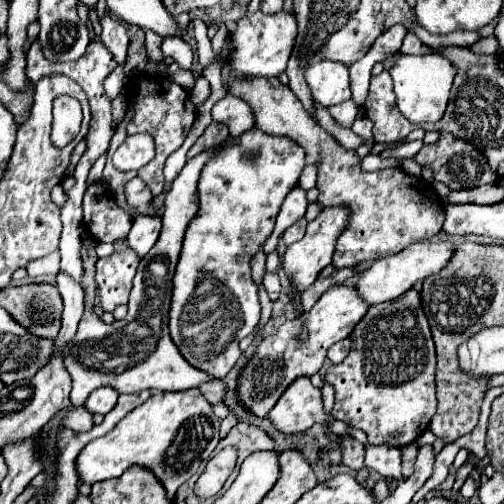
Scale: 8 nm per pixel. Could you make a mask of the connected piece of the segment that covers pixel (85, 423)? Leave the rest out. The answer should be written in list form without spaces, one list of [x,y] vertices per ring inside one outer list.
[[[79,406],[79,408],[67,410],[61,424],[69,430],[75,430],[75,432],[87,432],[93,428],[93,416],[83,406]]]

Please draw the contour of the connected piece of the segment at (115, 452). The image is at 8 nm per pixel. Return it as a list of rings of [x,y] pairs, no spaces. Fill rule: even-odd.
[[[197,388],[183,390],[183,392],[155,392],[147,402],[143,402],[135,410],[131,410],[131,414],[127,414],[123,420],[119,420],[111,432],[107,432],[105,436],[101,436],[97,440],[91,440],[81,450],[81,454],[75,462],[79,480],[81,480],[81,484],[95,484],[101,480],[119,478],[131,466],[143,466],[143,468],[151,470],[155,474],[155,478],[159,478],[159,482],[163,482],[163,486],[167,490],[167,498],[173,500],[179,486],[183,482],[187,482],[191,476],[195,476],[201,462],[205,462],[211,456],[213,448],[219,442],[219,424],[221,424],[221,420],[213,414],[211,404],[203,398],[203,394]]]

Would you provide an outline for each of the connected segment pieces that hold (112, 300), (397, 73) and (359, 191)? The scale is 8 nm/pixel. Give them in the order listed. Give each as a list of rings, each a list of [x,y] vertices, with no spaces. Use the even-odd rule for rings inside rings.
[[[133,250],[115,252],[109,258],[97,260],[97,288],[99,288],[99,302],[105,312],[113,312],[119,304],[127,304],[131,282],[137,272],[139,258]]]
[[[397,52],[397,56],[393,54],[391,58],[395,58],[395,66],[391,68],[391,78],[393,78],[395,94],[397,94],[397,106],[399,108],[413,108],[413,112],[429,112],[429,122],[437,122],[443,116],[447,100],[449,100],[449,90],[451,90],[453,76],[455,76],[455,66],[451,62],[447,62],[447,58],[443,58],[439,54],[403,56],[403,54]]]
[[[231,78],[229,92],[249,102],[259,130],[271,136],[287,136],[307,152],[305,164],[317,166],[315,188],[319,190],[319,206],[347,206],[351,210],[349,224],[339,236],[333,254],[335,268],[353,268],[361,262],[397,254],[405,246],[429,240],[441,232],[445,208],[429,182],[425,184],[419,178],[405,174],[401,168],[363,172],[357,152],[343,148],[331,134],[327,134],[315,118],[309,116],[289,86],[283,86],[277,78]]]

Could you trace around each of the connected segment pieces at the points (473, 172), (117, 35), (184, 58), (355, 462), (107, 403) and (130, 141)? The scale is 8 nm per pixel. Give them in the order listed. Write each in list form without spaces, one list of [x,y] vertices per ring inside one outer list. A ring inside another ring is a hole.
[[[439,132],[439,140],[435,144],[423,146],[415,156],[415,162],[421,166],[429,164],[433,168],[435,180],[449,184],[451,190],[467,190],[483,184],[493,184],[499,180],[499,176],[493,174],[491,166],[487,166],[487,158],[483,158],[483,154],[475,146],[463,140],[457,140],[453,134],[447,134],[447,132]]]
[[[109,10],[105,12],[105,16],[101,20],[101,26],[103,26],[101,42],[113,54],[117,64],[123,64],[125,62],[125,54],[127,54],[127,46],[129,46],[127,30],[119,22],[115,22],[115,18],[113,18],[113,14]]]
[[[163,38],[161,50],[165,56],[173,56],[173,60],[183,70],[193,70],[193,52],[191,46],[181,38]]]
[[[341,436],[341,452],[343,452],[343,464],[353,468],[353,470],[363,470],[365,468],[365,448],[353,438],[343,438]]]
[[[103,386],[103,388],[99,388],[99,390],[95,390],[89,398],[87,398],[87,402],[83,404],[91,414],[107,414],[113,406],[115,406],[115,402],[117,402],[117,398],[119,398],[119,394],[115,392],[115,390],[111,390],[109,386]]]
[[[133,134],[127,136],[125,142],[113,152],[111,162],[117,170],[129,172],[129,170],[139,170],[147,162],[155,158],[155,144],[149,134]]]

